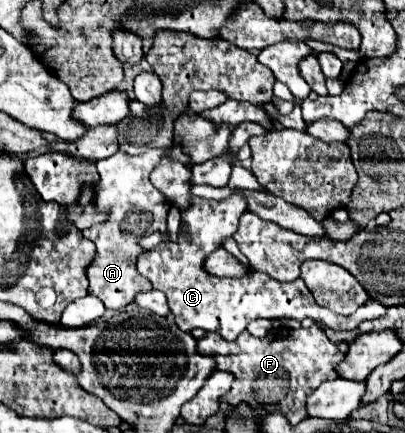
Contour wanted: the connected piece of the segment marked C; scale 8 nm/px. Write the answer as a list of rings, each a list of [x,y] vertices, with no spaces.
[[[231,195],[229,199],[223,201],[195,197],[193,203],[189,203],[189,207],[181,211],[179,241],[161,243],[159,249],[145,251],[138,258],[137,271],[151,282],[153,289],[165,294],[169,309],[175,315],[177,327],[181,327],[185,332],[201,328],[207,332],[216,332],[227,341],[234,341],[255,319],[295,319],[295,321],[313,319],[329,325],[335,331],[353,331],[353,327],[359,327],[363,321],[385,315],[385,307],[375,299],[369,299],[369,303],[361,305],[349,317],[337,315],[317,305],[311,291],[305,287],[301,279],[295,279],[291,283],[281,283],[257,271],[245,275],[243,279],[209,275],[203,269],[205,257],[215,249],[219,249],[225,239],[233,237],[239,225],[239,215],[245,209],[247,203],[239,195]]]

